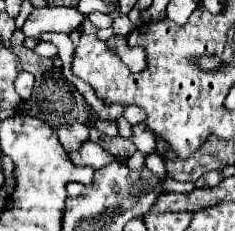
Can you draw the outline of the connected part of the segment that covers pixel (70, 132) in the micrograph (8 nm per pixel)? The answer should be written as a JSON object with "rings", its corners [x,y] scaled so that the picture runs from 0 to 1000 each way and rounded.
{"rings":[[[306,528],[272,554],[255,554],[247,597],[281,658],[323,658],[323,649],[340,649],[340,623],[357,623],[374,606],[374,545],[357,528]]]}

